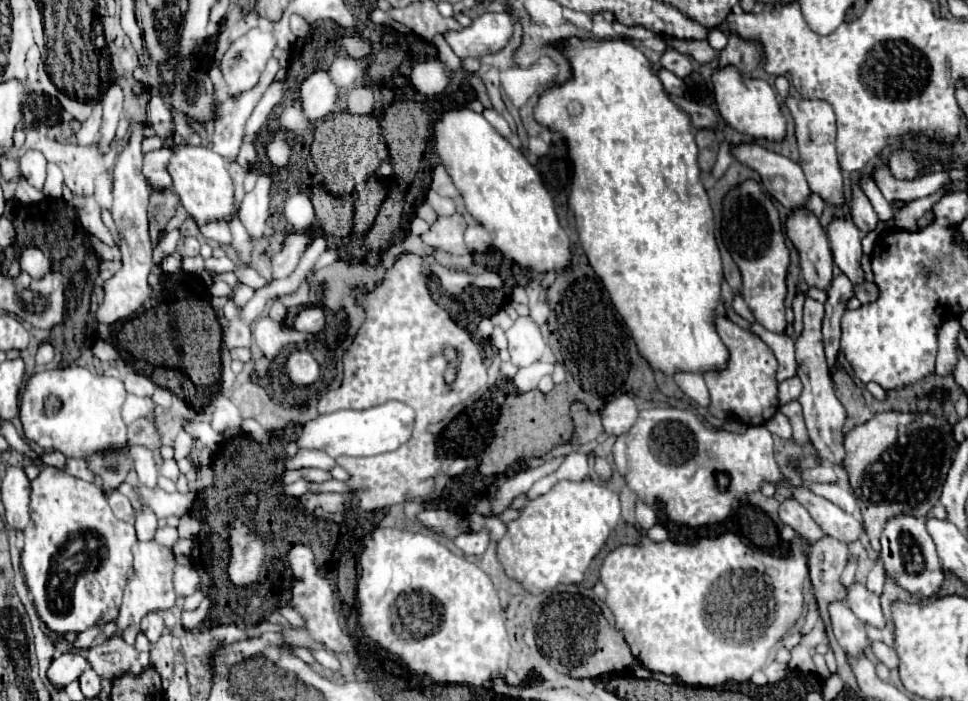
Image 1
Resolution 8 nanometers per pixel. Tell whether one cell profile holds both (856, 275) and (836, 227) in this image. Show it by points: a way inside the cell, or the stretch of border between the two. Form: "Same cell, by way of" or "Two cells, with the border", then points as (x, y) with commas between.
Same cell, by way of (847, 268)

